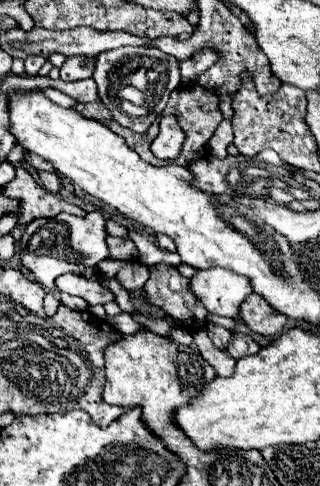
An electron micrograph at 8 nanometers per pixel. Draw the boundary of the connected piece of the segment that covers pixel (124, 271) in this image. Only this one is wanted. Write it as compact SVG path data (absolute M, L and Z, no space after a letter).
M130 264L130 266L120 268L120 272L116 274L116 280L128 292L134 292L134 290L140 290L144 286L148 276L150 276L150 272L148 272L148 268L144 264Z

